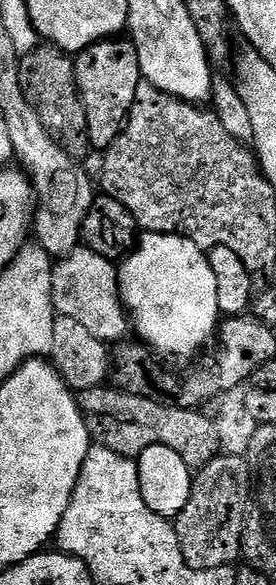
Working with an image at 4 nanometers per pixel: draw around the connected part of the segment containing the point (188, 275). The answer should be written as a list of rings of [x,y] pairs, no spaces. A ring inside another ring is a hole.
[[[144,233],[137,245],[126,258],[123,266],[117,270],[117,293],[124,310],[140,339],[160,355],[168,354],[171,358],[194,359],[199,349],[207,341],[214,339],[221,321],[217,304],[217,276],[213,276],[213,268],[209,264],[204,247],[193,244],[188,238],[179,234]]]

